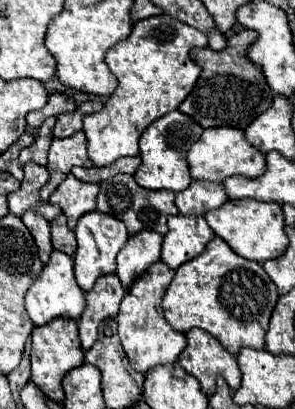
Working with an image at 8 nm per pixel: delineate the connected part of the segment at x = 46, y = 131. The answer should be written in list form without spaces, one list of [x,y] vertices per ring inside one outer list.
[[[46,118],[44,124],[38,130],[38,136],[30,148],[24,148],[18,156],[18,162],[24,166],[26,162],[34,162],[38,166],[46,166],[48,158],[48,148],[52,144],[52,128],[54,128],[56,118]]]

